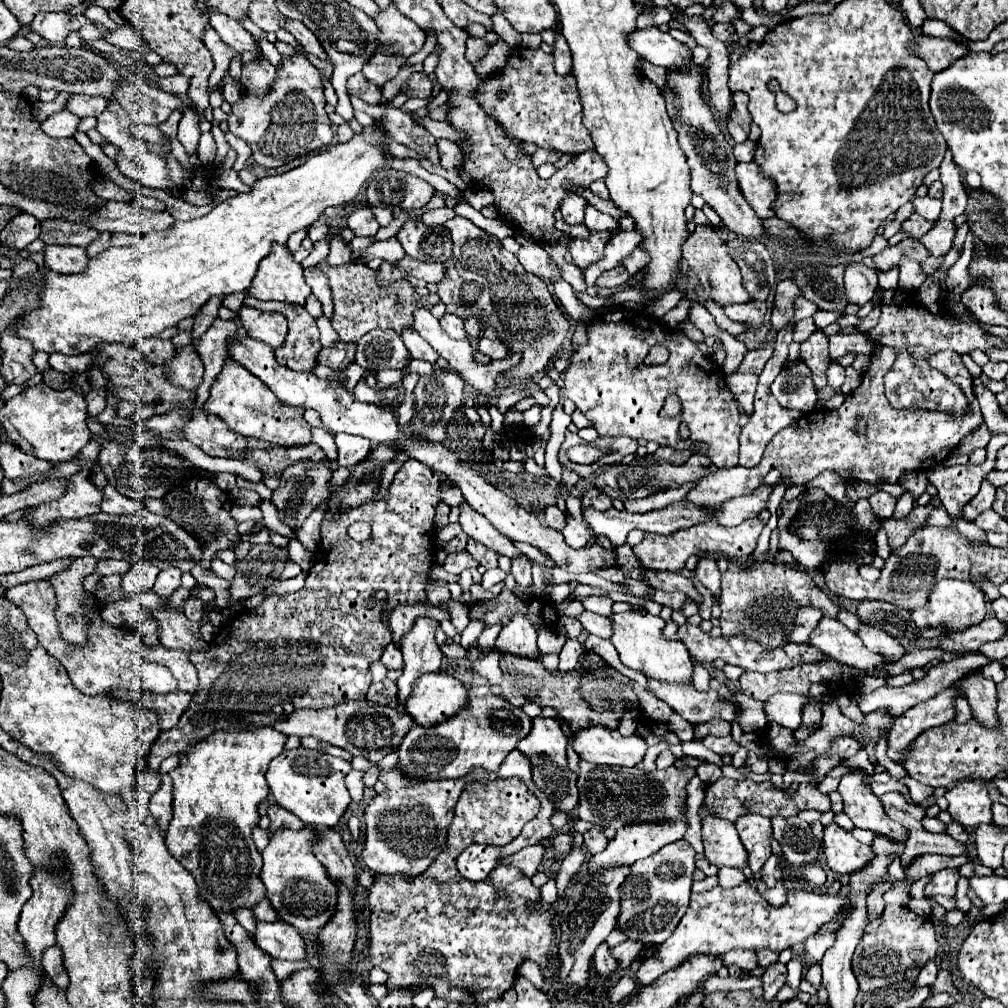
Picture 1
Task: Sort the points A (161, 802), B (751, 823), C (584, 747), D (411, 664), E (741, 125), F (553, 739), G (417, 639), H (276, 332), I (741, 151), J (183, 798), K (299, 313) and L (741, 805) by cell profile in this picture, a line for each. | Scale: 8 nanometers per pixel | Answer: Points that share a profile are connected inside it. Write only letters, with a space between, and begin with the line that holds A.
A
B
C
D G
E
F
H
I
J
K
L

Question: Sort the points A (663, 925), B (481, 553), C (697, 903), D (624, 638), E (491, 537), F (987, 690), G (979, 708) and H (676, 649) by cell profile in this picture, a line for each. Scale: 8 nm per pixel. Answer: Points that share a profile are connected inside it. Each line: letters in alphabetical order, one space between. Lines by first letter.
A
B
C
D H
E
F G

